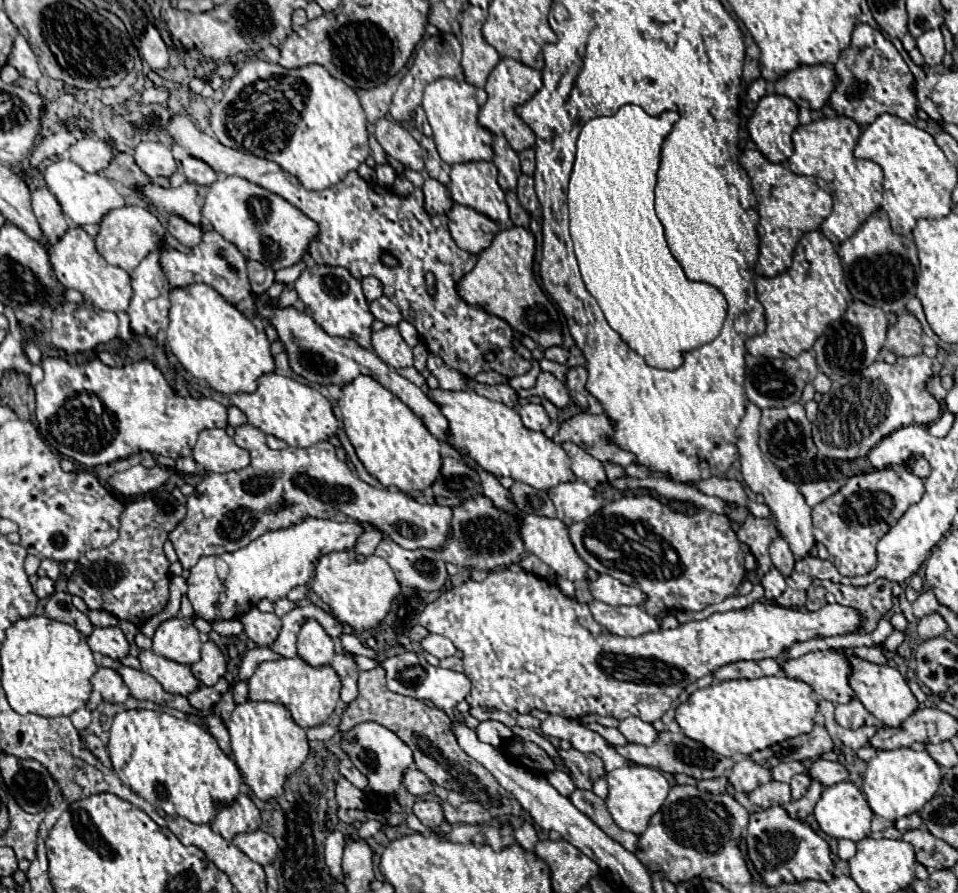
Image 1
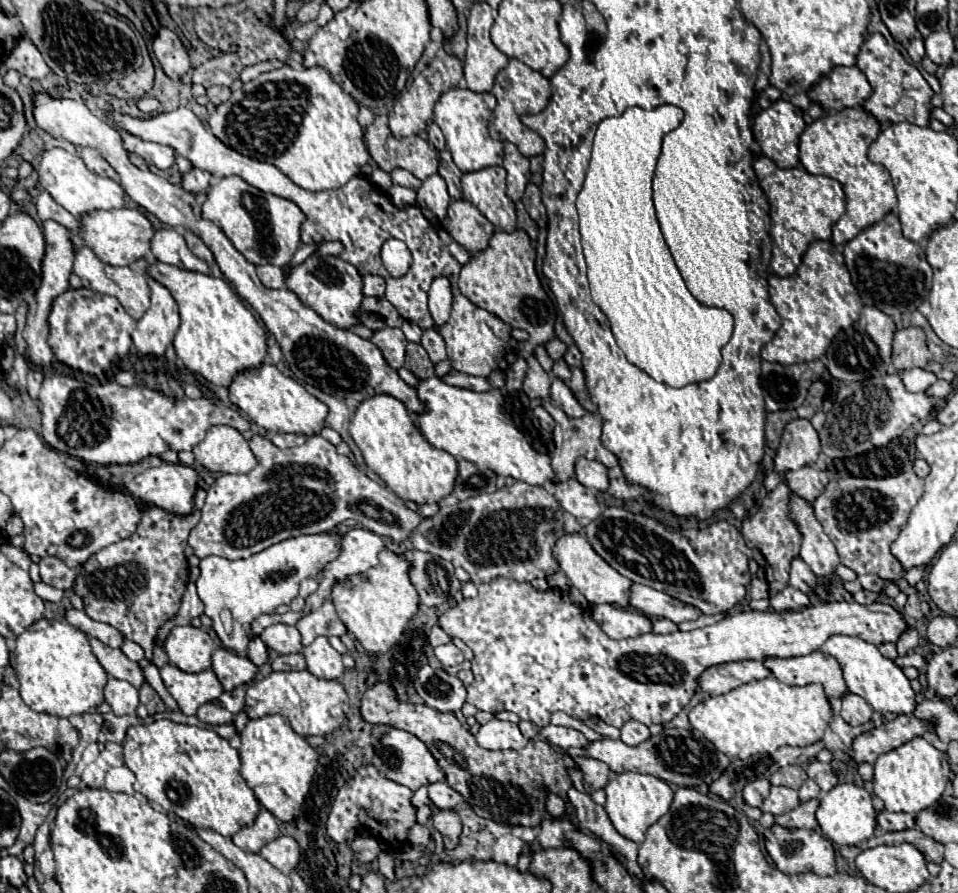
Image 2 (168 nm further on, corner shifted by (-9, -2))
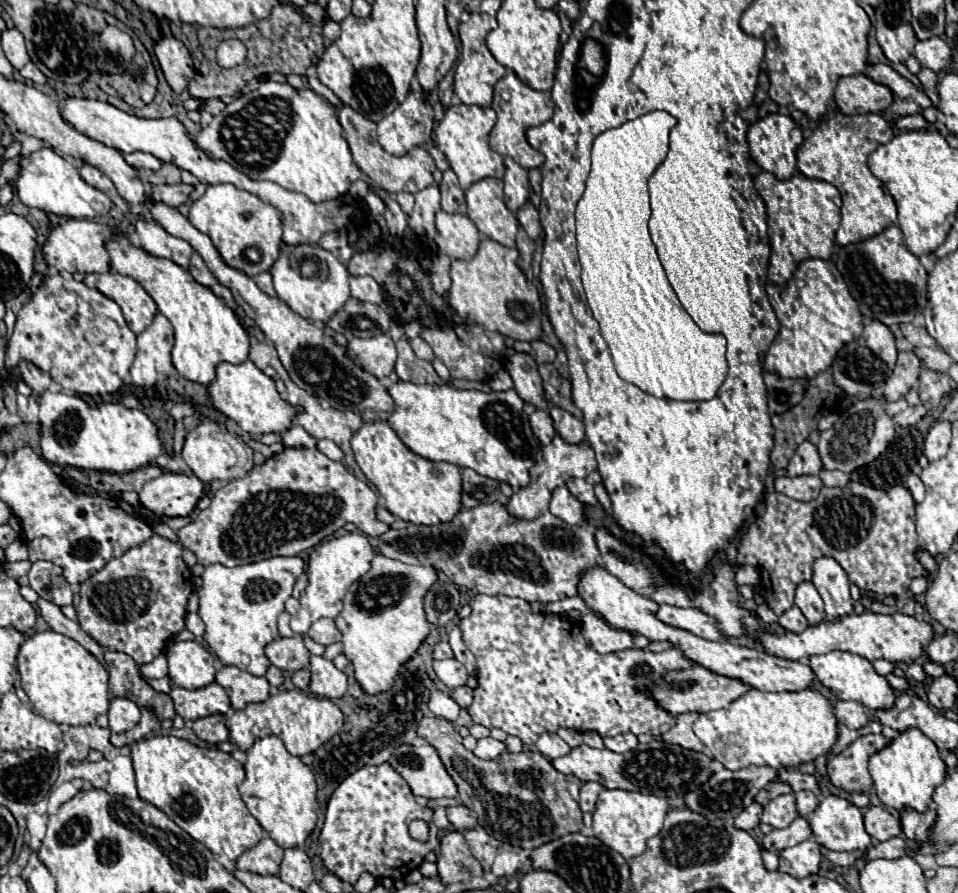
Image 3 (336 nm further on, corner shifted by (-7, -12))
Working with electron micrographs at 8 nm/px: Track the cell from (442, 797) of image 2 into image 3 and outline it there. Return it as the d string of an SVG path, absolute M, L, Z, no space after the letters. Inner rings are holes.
M465 805L449 807L449 809L447 809L447 817L449 817L451 825L455 825L455 829L457 829L457 831L477 827L477 815L475 815L475 811L467 809Z

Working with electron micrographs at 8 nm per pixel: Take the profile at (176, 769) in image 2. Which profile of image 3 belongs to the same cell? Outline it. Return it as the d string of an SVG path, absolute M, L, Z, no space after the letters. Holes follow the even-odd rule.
M159 735L133 743L131 759L139 797L159 807L171 821L215 855L237 861L243 851L253 849L263 839L263 827L259 827L257 819L247 811L237 791L245 779L245 769L229 753L215 747L197 747L171 735Z

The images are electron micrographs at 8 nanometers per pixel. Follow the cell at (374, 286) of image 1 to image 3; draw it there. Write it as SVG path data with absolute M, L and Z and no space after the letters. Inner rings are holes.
M351 275L349 287L351 287L351 297L355 297L359 301L369 301L369 303L375 303L375 305L379 305L383 301L381 285L369 275L363 275L363 277Z

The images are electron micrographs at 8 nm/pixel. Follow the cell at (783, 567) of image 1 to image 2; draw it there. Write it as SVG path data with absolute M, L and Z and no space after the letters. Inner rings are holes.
M795 557L791 561L791 569L789 569L789 585L793 585L795 589L801 589L803 593L811 595L813 587L817 585L817 577L815 573L809 569L809 565L805 565L805 561L801 561L799 557Z

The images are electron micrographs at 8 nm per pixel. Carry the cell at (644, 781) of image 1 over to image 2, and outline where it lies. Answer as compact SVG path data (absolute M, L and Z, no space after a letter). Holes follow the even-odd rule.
M625 771L625 773L609 779L609 783L605 787L605 793L607 793L605 811L611 819L611 823L615 825L615 829L623 837L635 841L637 845L645 841L647 829L661 815L665 815L669 811L671 801L673 801L673 789L663 779L657 779L653 775L641 775L641 773L635 773L635 771Z

